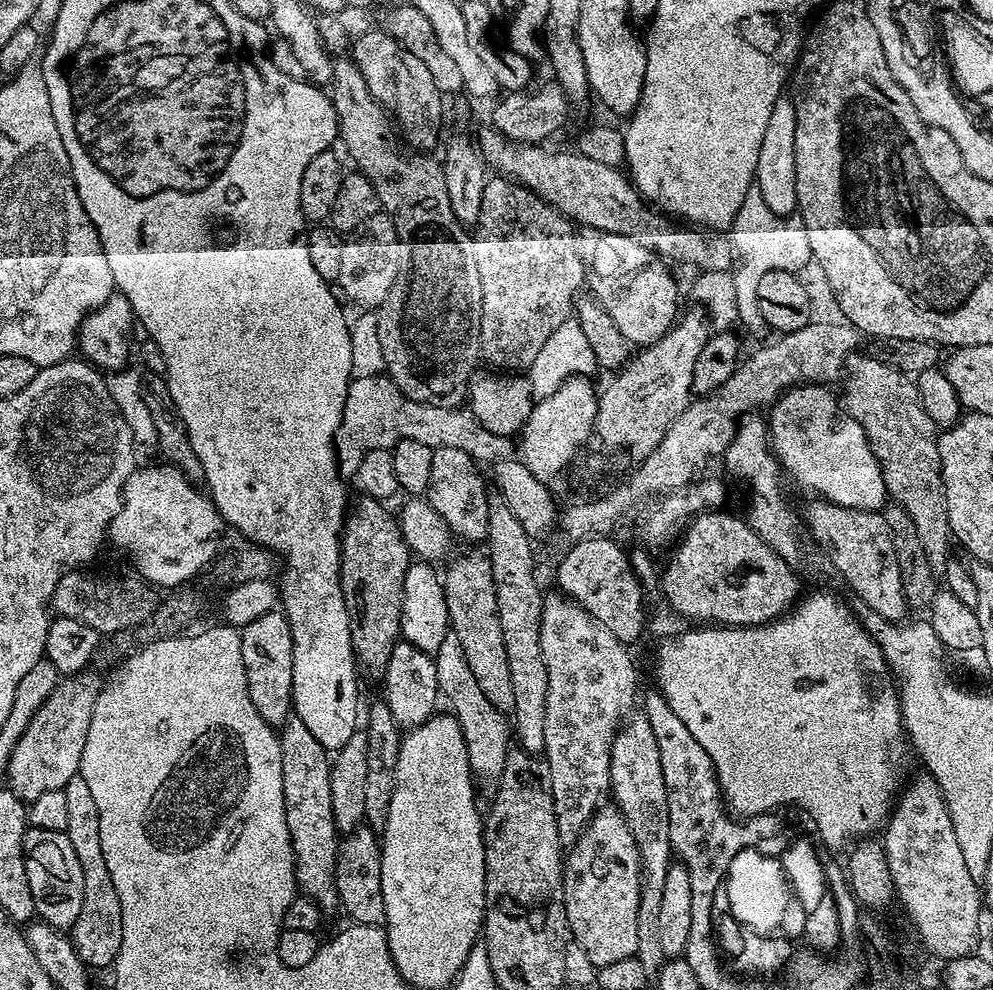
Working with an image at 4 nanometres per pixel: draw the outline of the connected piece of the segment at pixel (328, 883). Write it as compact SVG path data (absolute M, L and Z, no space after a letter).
M289 715L286 723L279 725L280 749L282 750L282 794L286 806L286 826L290 830L292 853L296 859L296 887L303 895L315 900L321 909L336 908L336 845L338 843L338 829L334 818L334 806L330 794L329 753L320 745L318 738L310 734L306 722L302 722L296 715Z

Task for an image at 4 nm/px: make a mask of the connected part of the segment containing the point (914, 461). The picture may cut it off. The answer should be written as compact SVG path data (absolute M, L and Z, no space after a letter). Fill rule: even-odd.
M864 356L861 360L853 359L847 365L844 380L844 396L842 392L842 407L844 411L862 426L869 444L880 463L885 493L891 503L902 506L914 521L918 529L918 539L922 542L922 550L926 554L926 562L930 562L933 572L943 573L946 562L953 555L954 537L950 530L950 518L946 506L946 494L942 482L942 462L938 454L940 441L936 423L926 414L926 406L922 406L922 398L916 389L915 379L909 373L899 372L897 368L883 359L871 360Z

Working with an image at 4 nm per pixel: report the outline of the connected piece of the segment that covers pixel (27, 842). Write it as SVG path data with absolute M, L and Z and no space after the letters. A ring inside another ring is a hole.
M29 827L24 834L24 865L36 916L52 928L71 929L82 910L84 879L82 862L78 862L78 854L74 854L74 846L70 846L68 833Z

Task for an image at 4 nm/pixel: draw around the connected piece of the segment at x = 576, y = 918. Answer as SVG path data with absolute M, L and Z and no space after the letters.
M602 806L592 815L592 821L584 827L584 832L571 845L570 851L567 853L566 863L564 866L564 909L566 910L566 918L568 919L568 931L571 939L582 946L582 950L586 950L586 954L590 954L590 962L594 962L597 968L602 966L610 966L612 962L622 962L626 958L635 956L636 947L638 946L638 906L640 905L640 855L638 854L638 846L634 842L634 834L630 830L630 826L626 822L626 818L620 813L616 806Z

